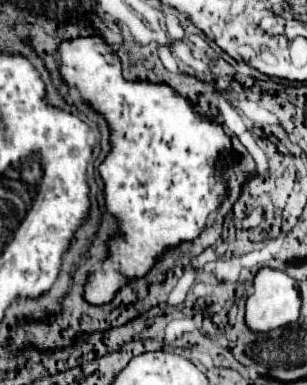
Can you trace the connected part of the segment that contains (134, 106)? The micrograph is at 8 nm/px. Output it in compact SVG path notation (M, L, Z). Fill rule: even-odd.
M73 37L59 45L59 75L69 89L77 89L109 125L111 151L99 165L99 175L105 183L105 207L117 217L117 233L107 241L107 259L101 269L91 273L83 285L83 299L89 305L107 305L117 291L133 279L145 277L167 249L183 241L193 241L207 225L207 217L221 207L221 197L227 193L223 169L237 163L231 137L223 127L199 115L193 103L179 95L167 83L151 83L145 79L125 79L123 63L101 37Z

